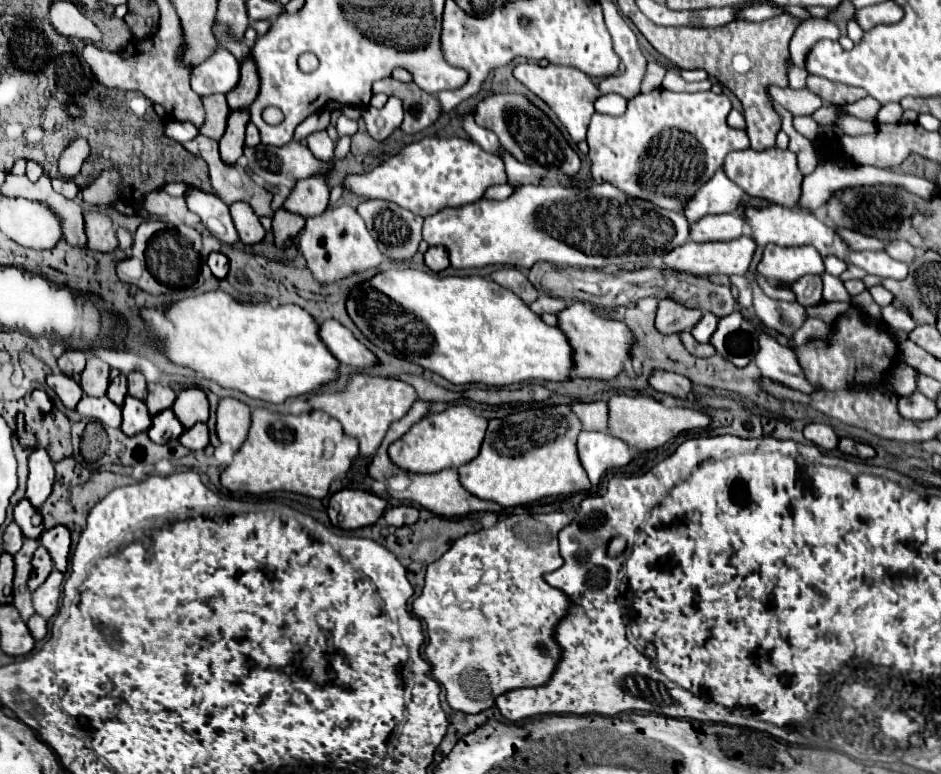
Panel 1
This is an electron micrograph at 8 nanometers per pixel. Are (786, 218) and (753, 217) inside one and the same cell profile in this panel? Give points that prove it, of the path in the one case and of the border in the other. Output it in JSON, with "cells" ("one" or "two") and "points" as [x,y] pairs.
{"cells":"one","points":[[770,214]]}

